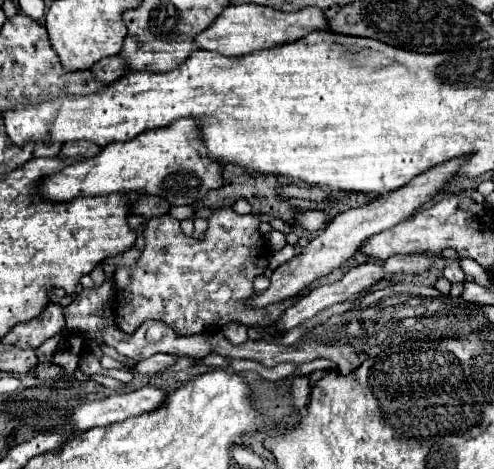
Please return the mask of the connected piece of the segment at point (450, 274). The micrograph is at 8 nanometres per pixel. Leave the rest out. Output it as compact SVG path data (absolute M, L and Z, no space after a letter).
M450 260L444 268L444 278L448 278L450 282L462 282L464 280L464 272L458 264L458 260Z

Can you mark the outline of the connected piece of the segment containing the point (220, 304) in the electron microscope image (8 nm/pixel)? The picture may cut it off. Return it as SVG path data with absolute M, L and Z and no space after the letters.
M230 206L216 208L212 218L208 220L208 230L202 240L194 240L182 234L180 222L172 216L158 216L148 220L148 226L144 230L146 248L134 268L118 268L114 274L116 288L118 288L118 302L116 302L116 326L130 334L134 332L142 322L146 320L162 320L166 322L176 334L200 334L200 332L218 332L224 324L230 322L244 322L248 326L262 324L264 328L270 328L286 308L294 306L296 300L306 296L310 288L300 292L300 296L294 296L292 300L284 300L278 304L270 304L264 308L252 308L246 302L256 294L254 290L254 278L262 276L262 272L268 266L268 246L264 236L260 234L260 218L256 212L250 214L236 214Z

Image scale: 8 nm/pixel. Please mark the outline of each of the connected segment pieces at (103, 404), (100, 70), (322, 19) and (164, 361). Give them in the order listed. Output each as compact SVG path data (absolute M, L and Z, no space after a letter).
M146 386L128 394L114 394L104 400L80 404L72 414L72 420L76 432L80 434L94 426L108 426L114 422L122 422L126 418L140 416L142 412L158 410L164 404L166 396L168 392L154 386Z
M110 56L100 60L92 70L90 70L100 82L104 84L112 84L116 80L120 80L128 70L126 70L126 62L122 56Z
M260 4L228 6L210 28L196 36L196 44L204 50L214 50L224 56L244 56L256 50L266 50L300 40L312 32L328 30L328 20L320 8L302 8L296 12L282 12Z
M154 354L146 360L140 360L140 362L134 362L130 364L128 368L134 370L134 372L140 372L140 374L154 374L158 370L164 370L168 366L172 366L176 360L176 356L166 356L166 354Z

